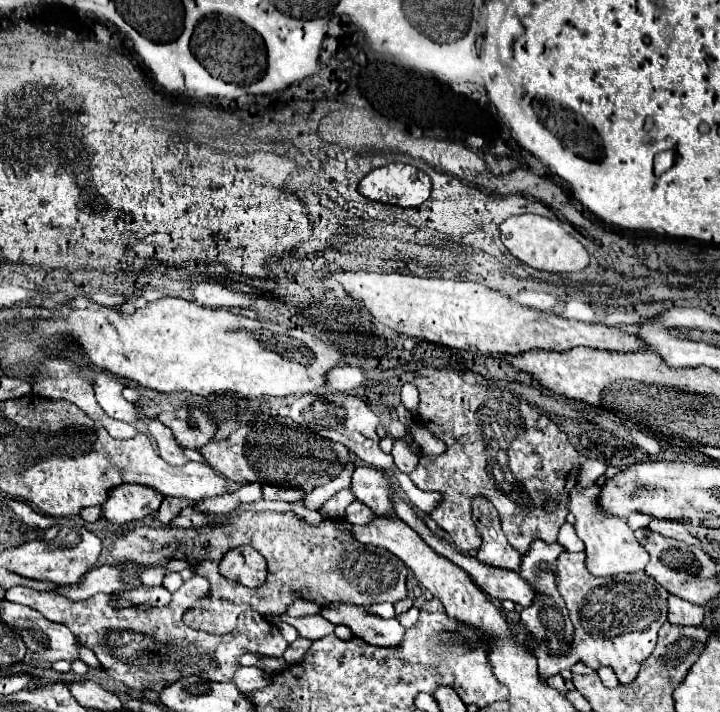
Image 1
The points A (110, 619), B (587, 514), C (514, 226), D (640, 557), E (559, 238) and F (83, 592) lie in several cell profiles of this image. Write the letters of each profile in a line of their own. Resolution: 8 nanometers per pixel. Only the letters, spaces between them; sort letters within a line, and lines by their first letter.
A
B D
C E
F

